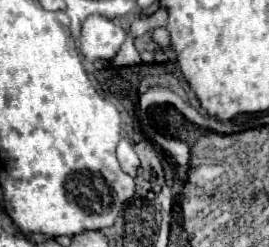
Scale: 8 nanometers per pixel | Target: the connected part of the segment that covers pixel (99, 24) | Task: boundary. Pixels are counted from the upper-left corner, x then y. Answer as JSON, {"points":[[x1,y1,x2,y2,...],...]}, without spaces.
{"points":[[90,16,82,24,80,32,80,52,84,54,86,60,112,60,122,42,126,40,126,32,116,26,112,20,104,16]]}

